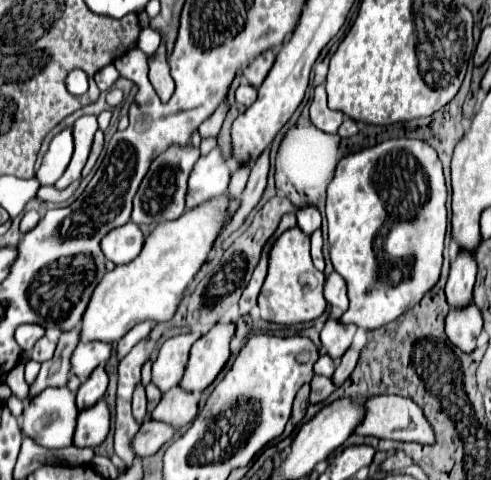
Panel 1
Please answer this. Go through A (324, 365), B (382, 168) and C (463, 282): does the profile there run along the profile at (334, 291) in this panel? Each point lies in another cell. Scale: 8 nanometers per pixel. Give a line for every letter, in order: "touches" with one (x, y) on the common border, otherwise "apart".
A: apart
B: touches (346, 287)
C: apart

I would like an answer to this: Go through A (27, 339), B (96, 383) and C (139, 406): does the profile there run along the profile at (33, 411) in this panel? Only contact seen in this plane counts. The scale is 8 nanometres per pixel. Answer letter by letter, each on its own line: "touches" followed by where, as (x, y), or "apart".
A: apart
B: touches (75, 402)
C: apart

